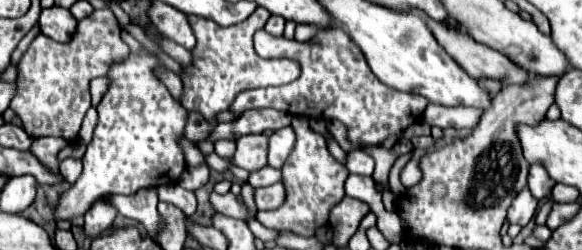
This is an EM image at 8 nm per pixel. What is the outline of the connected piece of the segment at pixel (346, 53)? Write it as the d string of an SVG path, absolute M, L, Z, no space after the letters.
M333 27L329 31L319 31L311 43L299 43L285 37L273 37L265 29L255 33L255 53L259 57L279 57L293 59L301 65L301 75L281 87L265 87L265 89L249 89L233 101L231 111L243 113L247 109L279 109L291 115L305 115L309 119L339 119L349 129L351 141L363 141L369 145L379 145L389 135L397 135L407 125L419 121L429 101L421 95L393 91L393 87L385 87L367 65L365 55L353 43L353 39L341 29Z

